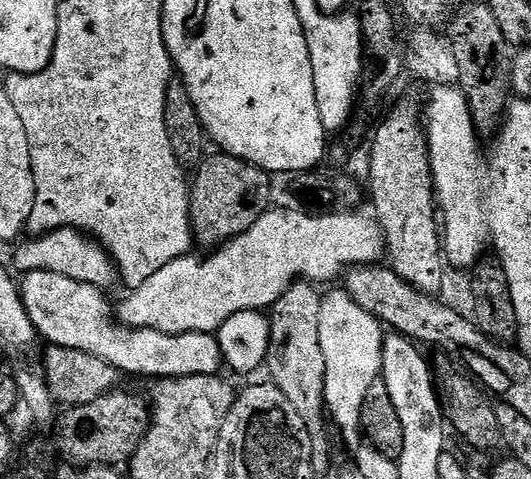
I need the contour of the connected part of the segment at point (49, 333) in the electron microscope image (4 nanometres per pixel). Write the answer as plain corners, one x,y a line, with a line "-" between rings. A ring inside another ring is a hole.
34,269
31,273
25,274
20,281
20,292
22,294
22,302
28,311
28,315
32,319
35,329
38,331
39,338
43,342
50,345
59,345
65,349
79,349
88,355
96,355
100,359
104,359
104,363
108,363
119,374
126,375
131,373
134,377
150,377
149,379
161,379
163,377
191,377
192,375
204,375
205,377
213,377
219,372
218,368
223,368
222,352
220,351
220,343
217,336
212,333
181,333
180,335
172,335
164,331
152,331
151,329
128,329
125,325
116,320
115,314
112,312
112,305
106,302
107,294
103,290
98,289
94,285
88,283
80,283
76,279
68,279
68,275
56,275
47,269

